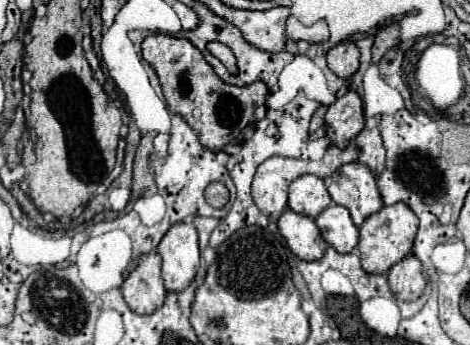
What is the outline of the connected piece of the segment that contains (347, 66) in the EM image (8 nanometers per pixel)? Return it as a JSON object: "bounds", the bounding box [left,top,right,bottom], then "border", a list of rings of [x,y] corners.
{"bounds":[327,40,359,78],"border":[[[343,40],[327,52],[327,66],[341,78],[351,78],[359,66],[359,48],[353,40]]]}

